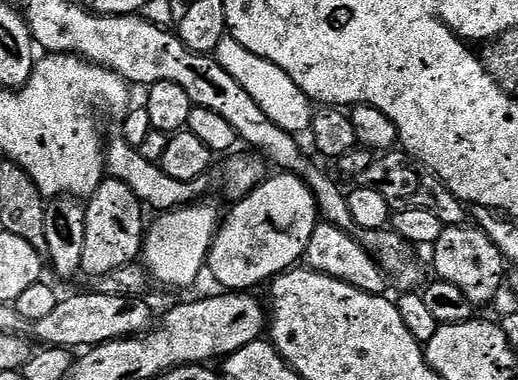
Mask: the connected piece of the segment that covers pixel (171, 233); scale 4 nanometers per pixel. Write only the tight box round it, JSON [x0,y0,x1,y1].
[142,202,222,288]

